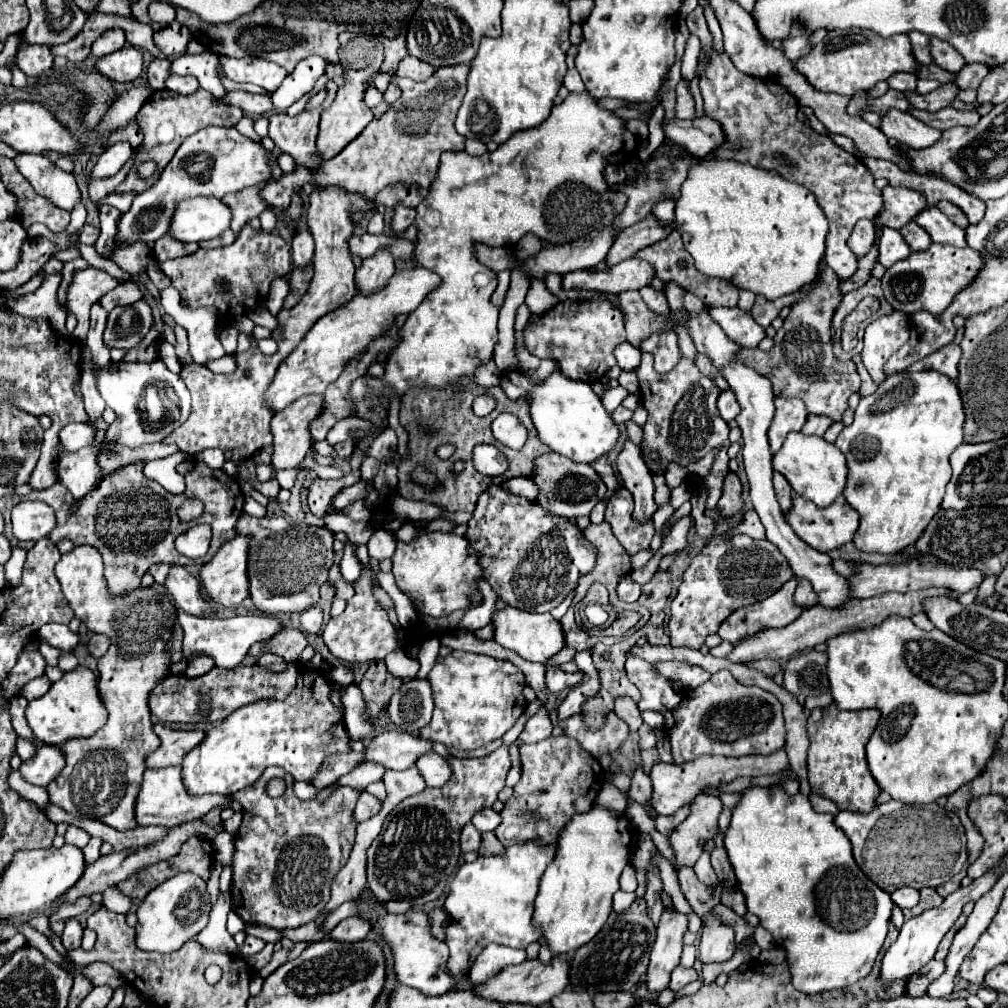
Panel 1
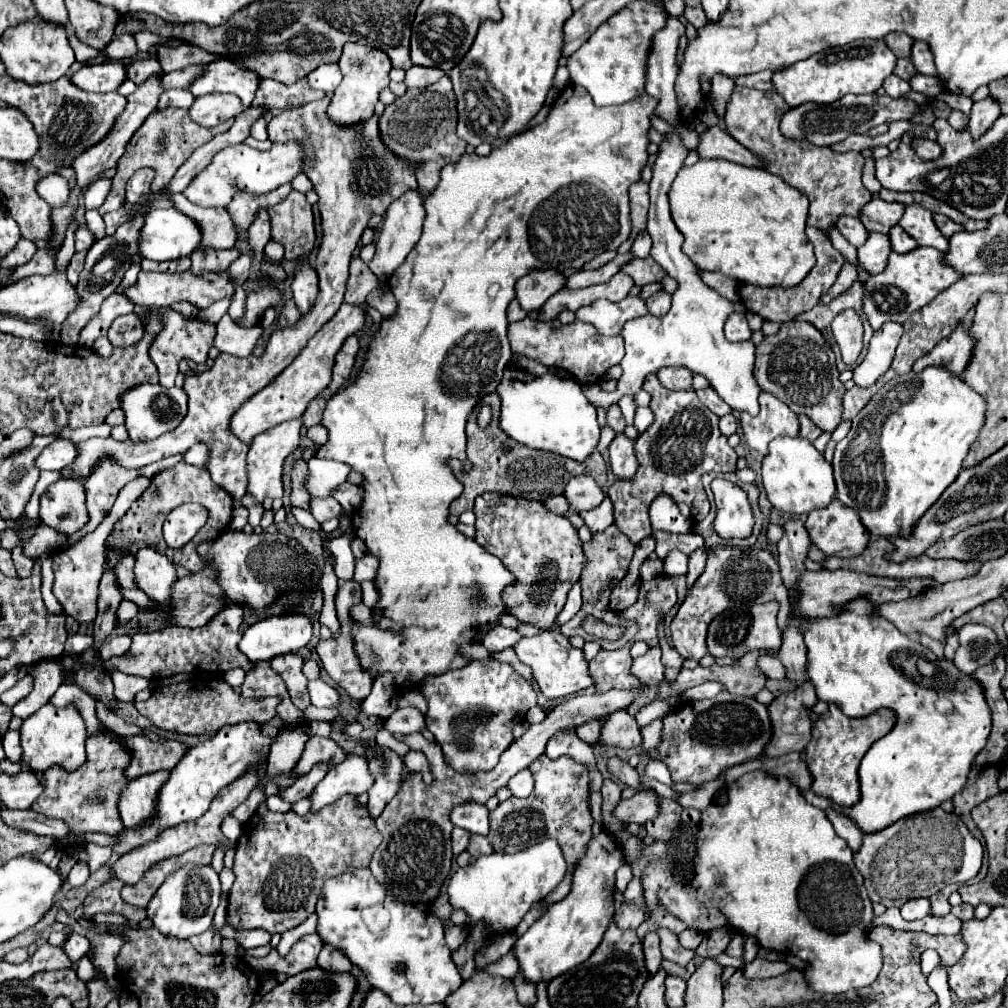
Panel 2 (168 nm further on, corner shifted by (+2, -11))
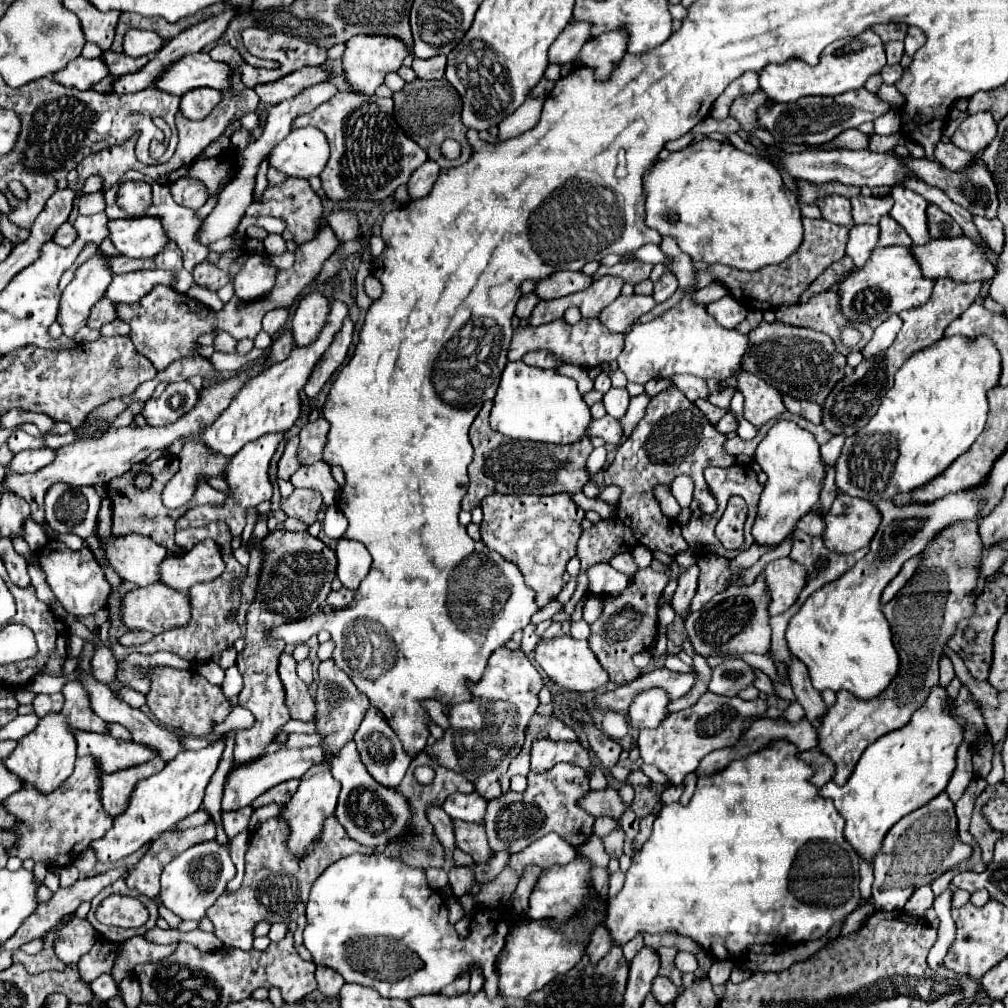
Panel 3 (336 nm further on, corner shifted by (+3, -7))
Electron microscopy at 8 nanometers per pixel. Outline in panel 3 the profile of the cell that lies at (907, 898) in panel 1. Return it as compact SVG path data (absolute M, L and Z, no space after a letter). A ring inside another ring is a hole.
M930 885L920 887L914 891L914 895L908 899L908 903L904 905L904 911L910 913L912 917L922 917L934 903L934 893L930 889Z

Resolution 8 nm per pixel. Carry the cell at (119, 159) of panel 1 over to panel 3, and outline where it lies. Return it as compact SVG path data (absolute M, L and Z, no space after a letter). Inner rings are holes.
M98 191L98 193L82 195L79 199L78 207L79 213L82 213L82 215L92 215L96 211L104 211L106 208L104 193Z

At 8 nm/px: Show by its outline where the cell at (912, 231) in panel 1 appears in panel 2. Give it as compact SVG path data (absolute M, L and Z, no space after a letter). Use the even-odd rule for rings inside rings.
M893 225L893 227L891 227L889 239L891 239L891 249L897 251L897 253L907 253L907 251L911 251L911 249L917 247L917 245L915 245L915 239L909 237L909 235L901 229L901 225Z

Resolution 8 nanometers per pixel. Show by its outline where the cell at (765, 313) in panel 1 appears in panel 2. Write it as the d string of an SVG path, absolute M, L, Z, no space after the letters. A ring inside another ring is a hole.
M807 227L807 235L811 235L811 243L815 247L815 267L809 271L809 275L795 287L791 289L779 289L779 287L757 287L757 285L747 285L747 283L739 283L739 297L743 301L743 305L757 313L759 317L763 317L765 321L777 321L777 323L787 323L791 321L795 315L799 313L805 313L809 309L813 309L821 295L835 283L837 279L837 273L839 269L843 267L845 263L845 257L831 245L831 239L827 237L827 233L823 233L821 229L815 229L815 227Z

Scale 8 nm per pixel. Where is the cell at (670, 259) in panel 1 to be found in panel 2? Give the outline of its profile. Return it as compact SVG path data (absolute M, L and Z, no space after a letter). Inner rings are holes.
M651 257L631 259L621 267L621 271L627 273L635 281L635 285L639 285L639 287L647 285L647 283L659 283L665 277L659 263L655 263Z

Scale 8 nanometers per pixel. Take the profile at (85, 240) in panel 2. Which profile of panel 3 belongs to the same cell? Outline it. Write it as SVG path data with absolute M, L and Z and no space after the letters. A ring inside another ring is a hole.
M66 223L66 225L62 225L62 227L56 231L54 243L62 245L62 247L70 247L70 245L76 241L76 237L78 237L78 233L76 233L74 225L72 225L72 223Z

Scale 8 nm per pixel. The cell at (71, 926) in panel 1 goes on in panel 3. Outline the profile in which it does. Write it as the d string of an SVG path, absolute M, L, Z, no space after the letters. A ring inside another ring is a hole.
M72 915L72 921L64 923L62 929L58 929L54 951L66 965L78 963L80 957L90 951L96 939L96 929L86 919L78 919L76 915Z

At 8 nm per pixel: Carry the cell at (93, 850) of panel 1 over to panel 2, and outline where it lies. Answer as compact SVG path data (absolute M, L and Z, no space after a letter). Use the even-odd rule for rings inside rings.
M79 861L79 863L75 863L73 869L69 871L67 883L69 883L71 887L79 887L79 885L83 885L83 883L87 881L87 877L89 877L89 867Z

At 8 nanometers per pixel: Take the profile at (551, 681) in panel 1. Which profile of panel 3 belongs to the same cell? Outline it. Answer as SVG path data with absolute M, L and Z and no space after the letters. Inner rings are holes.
M570 635L540 641L534 649L534 659L546 671L550 681L554 681L560 689L566 689L566 691L584 693L584 691L594 691L594 689L602 687L604 683L608 683L608 673L598 665L598 659L590 651L588 641L578 641Z

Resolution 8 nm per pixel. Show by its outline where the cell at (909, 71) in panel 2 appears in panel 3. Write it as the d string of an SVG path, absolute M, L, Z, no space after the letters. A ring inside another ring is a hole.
M888 43L886 45L886 57L888 57L888 65L896 65L896 63L900 63L900 59L902 59L902 55L904 55L904 45L902 43Z

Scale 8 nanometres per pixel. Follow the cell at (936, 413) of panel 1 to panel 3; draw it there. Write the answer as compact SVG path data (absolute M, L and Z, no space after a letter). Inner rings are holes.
M944 337L936 345L914 353L894 377L894 387L884 395L876 415L854 435L846 437L836 461L836 485L840 493L860 497L870 503L880 499L892 501L900 493L912 493L946 471L956 457L966 453L976 437L984 431L988 415L986 393L998 385L1000 353L986 337L968 341L966 337Z

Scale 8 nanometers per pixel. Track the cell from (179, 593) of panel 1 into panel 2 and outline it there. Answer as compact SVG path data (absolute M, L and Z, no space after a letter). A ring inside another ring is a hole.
M141 547L135 553L135 583L153 601L163 603L171 595L171 585L177 581L175 565L157 549Z

